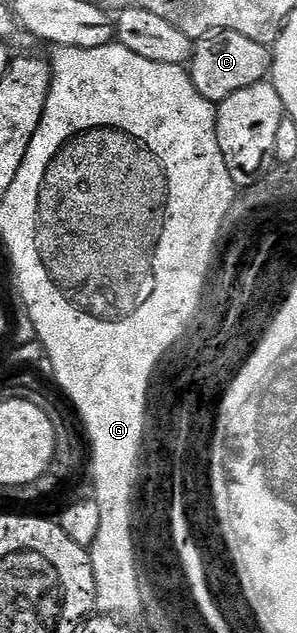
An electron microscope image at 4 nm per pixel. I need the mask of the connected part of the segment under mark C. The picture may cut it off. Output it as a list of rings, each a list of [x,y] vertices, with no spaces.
[[[216,31],[194,41],[189,61],[191,81],[193,86],[197,86],[197,94],[201,94],[201,98],[217,106],[229,98],[229,94],[237,94],[237,90],[245,90],[245,86],[268,79],[271,54],[272,49],[268,45],[253,42],[253,38],[245,38],[245,34]]]

